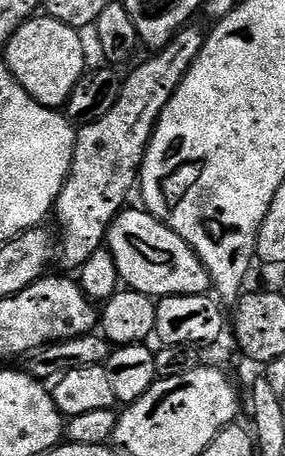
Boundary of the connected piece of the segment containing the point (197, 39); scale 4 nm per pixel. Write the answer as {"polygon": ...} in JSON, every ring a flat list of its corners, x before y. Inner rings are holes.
{"polygon":[[194,26,183,27,165,47,155,50,151,59,144,60,130,76,123,78,120,97,110,112,77,128,70,175,53,209,62,230,60,259,62,255,71,269,82,267,92,253,103,250,114,218,127,206,126,198,139,182,146,147,154,136,158,118,206,43,204,31]]}

